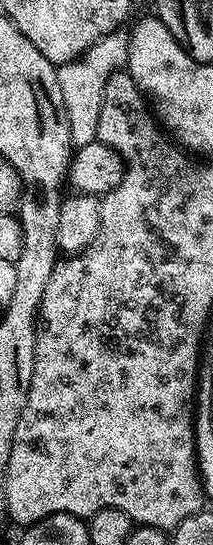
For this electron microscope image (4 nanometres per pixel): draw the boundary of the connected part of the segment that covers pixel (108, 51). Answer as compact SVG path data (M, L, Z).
M123 29L110 31L101 37L83 55L73 61L58 64L61 81L61 101L65 101L65 113L69 117L69 133L76 148L84 147L98 140L97 121L101 117L101 97L105 93L105 81L113 73L124 70L127 65L128 32Z

